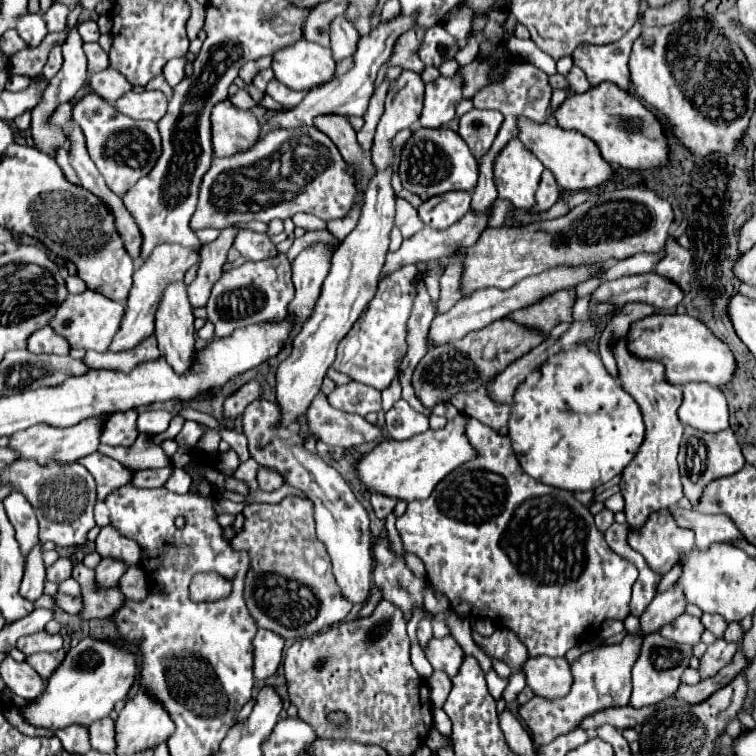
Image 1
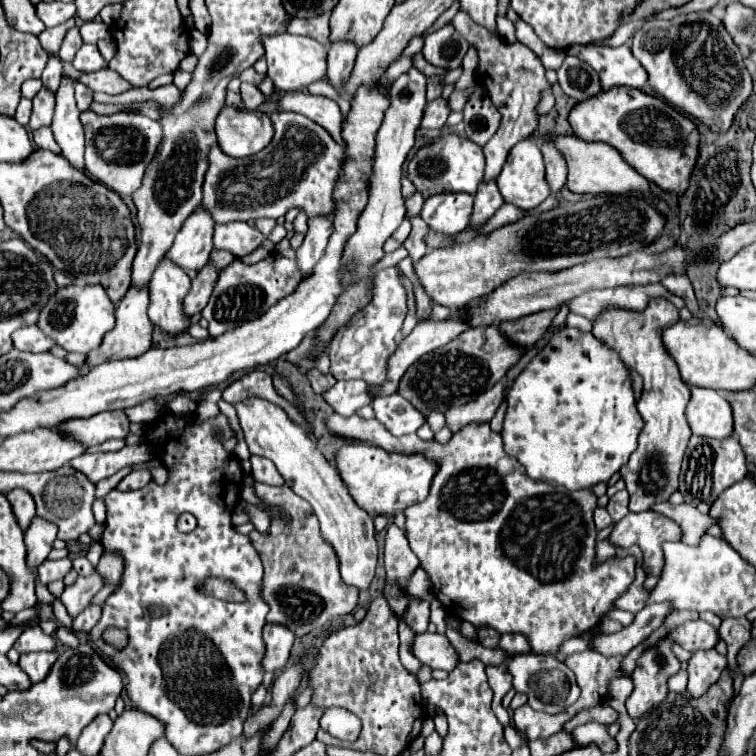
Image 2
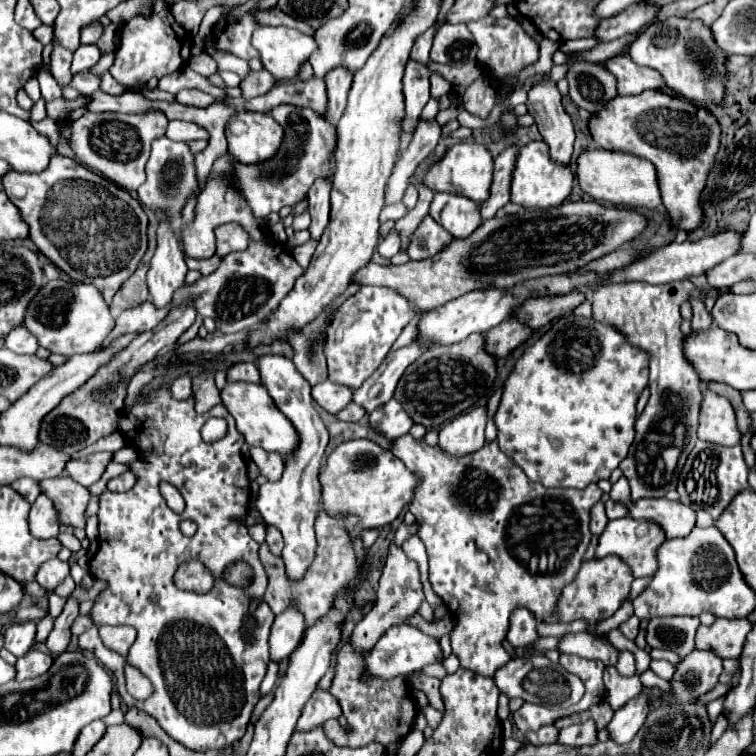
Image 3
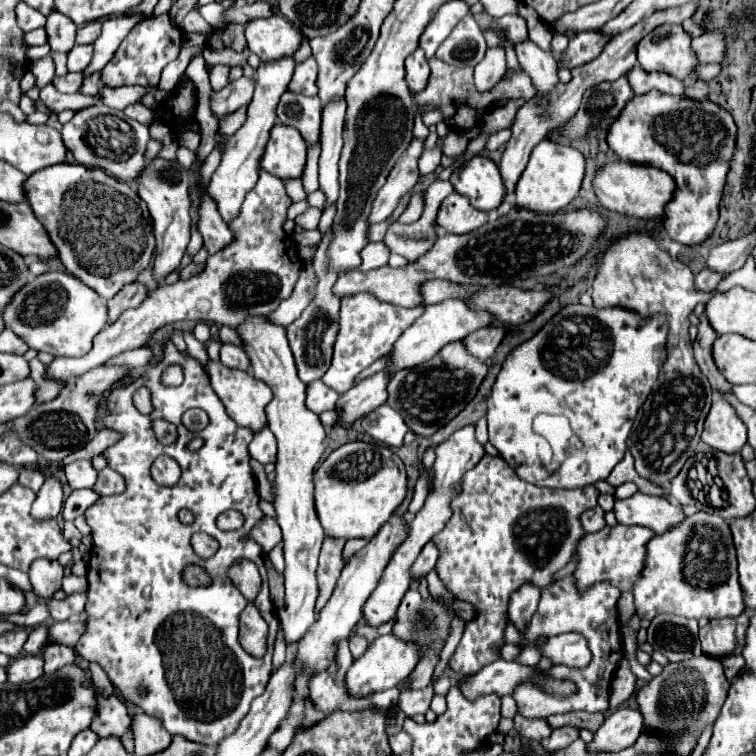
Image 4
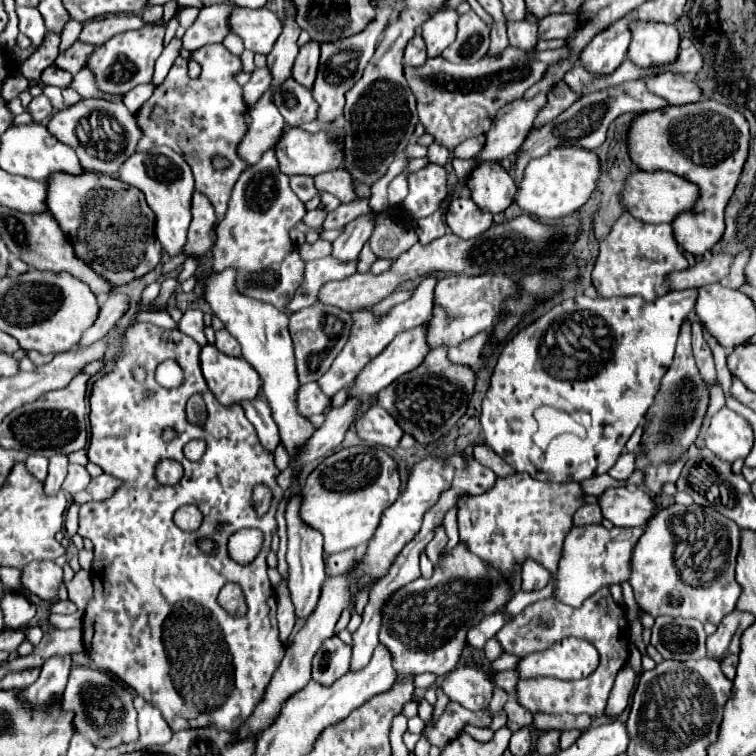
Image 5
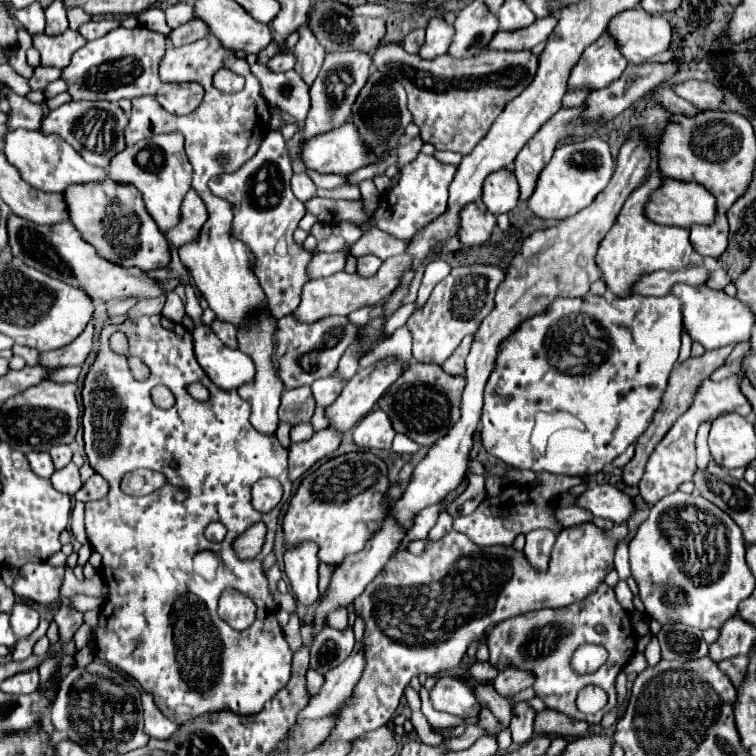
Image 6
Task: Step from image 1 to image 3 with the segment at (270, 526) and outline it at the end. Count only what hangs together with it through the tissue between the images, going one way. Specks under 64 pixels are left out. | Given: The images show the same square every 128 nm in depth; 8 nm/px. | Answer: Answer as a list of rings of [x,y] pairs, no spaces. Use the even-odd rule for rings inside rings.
[[[324,512],[316,518],[316,538],[318,538],[318,550],[312,566],[308,568],[306,576],[300,580],[300,584],[292,584],[292,602],[300,608],[306,624],[312,626],[318,618],[322,618],[334,602],[336,592],[348,586],[348,582],[356,576],[356,556],[352,556],[352,538],[348,536],[346,528]],[[266,544],[260,546],[260,560],[268,574],[268,590],[264,594],[264,600],[274,614],[280,614],[290,606],[290,580],[284,572],[284,562],[282,558],[274,556]]]

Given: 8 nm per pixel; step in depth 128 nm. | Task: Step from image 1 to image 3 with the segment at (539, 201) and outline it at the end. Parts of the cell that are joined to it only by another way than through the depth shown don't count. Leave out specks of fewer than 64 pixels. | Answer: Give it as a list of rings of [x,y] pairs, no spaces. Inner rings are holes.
[[[544,74],[542,80],[528,90],[526,106],[546,144],[550,144],[550,156],[556,162],[568,164],[576,132],[570,116],[562,108],[562,94],[558,92],[556,82],[550,80],[550,74]]]

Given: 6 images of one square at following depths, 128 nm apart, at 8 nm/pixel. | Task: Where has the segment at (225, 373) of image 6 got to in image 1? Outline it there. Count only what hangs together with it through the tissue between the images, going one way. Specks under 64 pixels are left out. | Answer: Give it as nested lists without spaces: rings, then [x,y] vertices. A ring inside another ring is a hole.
[[[256,400],[248,404],[242,414],[244,436],[248,438],[250,456],[268,468],[276,468],[290,486],[302,490],[306,498],[314,504],[314,520],[316,520],[316,534],[318,540],[326,546],[326,552],[332,560],[336,582],[342,594],[352,600],[354,604],[362,604],[370,592],[370,576],[374,568],[372,558],[372,536],[370,536],[370,520],[366,508],[354,496],[346,480],[326,464],[316,452],[310,452],[300,444],[300,434],[294,430],[280,426],[280,406],[268,400]]]

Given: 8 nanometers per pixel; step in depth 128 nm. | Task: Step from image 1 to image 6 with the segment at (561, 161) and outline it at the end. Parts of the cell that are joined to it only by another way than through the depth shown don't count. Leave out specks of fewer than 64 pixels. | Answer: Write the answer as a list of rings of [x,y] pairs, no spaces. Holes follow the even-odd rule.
[[[666,178],[664,184],[650,196],[650,202],[646,204],[646,216],[656,224],[666,226],[680,226],[680,228],[690,228],[692,224],[708,226],[714,224],[716,218],[716,198],[696,182],[678,182]]]

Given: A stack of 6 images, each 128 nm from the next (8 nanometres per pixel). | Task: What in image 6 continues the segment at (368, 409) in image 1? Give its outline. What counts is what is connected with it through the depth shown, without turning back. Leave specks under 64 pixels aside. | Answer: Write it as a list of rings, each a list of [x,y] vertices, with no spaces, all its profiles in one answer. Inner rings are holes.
[[[294,388],[294,390],[284,390],[282,394],[282,404],[278,410],[278,416],[282,422],[288,422],[290,426],[296,426],[300,422],[310,422],[314,414],[316,402],[310,392],[310,388]]]

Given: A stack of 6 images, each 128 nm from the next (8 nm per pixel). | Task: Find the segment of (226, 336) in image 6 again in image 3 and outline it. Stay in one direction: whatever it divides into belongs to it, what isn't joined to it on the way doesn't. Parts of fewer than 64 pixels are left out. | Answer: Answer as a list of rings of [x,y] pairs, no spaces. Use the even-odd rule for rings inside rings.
[[[238,362],[228,368],[228,382],[260,382],[260,372],[252,362]]]

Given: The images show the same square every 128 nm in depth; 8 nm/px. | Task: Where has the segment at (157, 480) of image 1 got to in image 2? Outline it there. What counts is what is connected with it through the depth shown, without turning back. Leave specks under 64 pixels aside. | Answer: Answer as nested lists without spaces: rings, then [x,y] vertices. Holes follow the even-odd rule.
[[[146,468],[132,470],[128,476],[124,476],[120,480],[120,484],[116,486],[116,490],[138,490],[138,488],[144,488],[150,480],[152,480],[152,476],[150,476],[150,472]]]

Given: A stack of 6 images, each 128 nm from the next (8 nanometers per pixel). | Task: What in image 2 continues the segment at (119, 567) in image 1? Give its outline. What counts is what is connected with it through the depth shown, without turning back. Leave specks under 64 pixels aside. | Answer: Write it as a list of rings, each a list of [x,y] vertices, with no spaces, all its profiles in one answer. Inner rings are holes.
[[[94,572],[92,576],[84,578],[84,576],[78,576],[78,580],[72,584],[72,586],[66,586],[64,594],[60,596],[62,604],[66,606],[68,614],[72,618],[76,618],[92,600],[92,596],[102,588],[102,578],[98,572]]]

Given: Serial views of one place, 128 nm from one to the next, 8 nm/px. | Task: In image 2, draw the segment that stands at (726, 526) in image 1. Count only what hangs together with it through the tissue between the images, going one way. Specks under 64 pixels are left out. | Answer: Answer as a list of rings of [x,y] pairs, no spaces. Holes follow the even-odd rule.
[[[660,502],[654,504],[650,510],[670,518],[672,522],[676,522],[682,530],[682,542],[684,544],[698,544],[702,534],[706,534],[708,526],[716,524],[714,518],[710,518],[708,514],[698,512],[696,508],[692,508],[690,504],[670,504],[670,502]]]

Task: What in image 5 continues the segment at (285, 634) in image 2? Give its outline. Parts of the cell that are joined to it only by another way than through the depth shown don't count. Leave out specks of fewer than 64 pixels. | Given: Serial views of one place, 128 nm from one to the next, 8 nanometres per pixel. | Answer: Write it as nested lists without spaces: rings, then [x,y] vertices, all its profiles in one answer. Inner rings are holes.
[[[226,268],[222,272],[208,270],[206,280],[202,284],[204,298],[210,304],[212,312],[224,322],[226,330],[240,342],[242,346],[242,358],[254,366],[254,370],[262,378],[262,394],[268,400],[274,420],[280,428],[280,442],[290,452],[290,460],[296,458],[298,448],[308,442],[308,438],[314,434],[314,426],[310,420],[304,420],[296,412],[296,390],[300,386],[294,366],[294,352],[292,352],[292,340],[288,334],[288,316],[274,308],[272,304],[264,304],[260,300],[252,300],[238,292],[236,288],[236,268]],[[296,480],[292,482],[292,498],[288,502],[286,508],[286,524],[288,524],[288,552],[286,552],[286,562],[288,562],[288,572],[290,572],[290,580],[288,580],[288,588],[290,588],[290,596],[292,596],[292,604],[296,608],[296,616],[308,616],[314,608],[316,602],[320,598],[320,590],[322,590],[322,582],[326,578],[324,574],[324,562],[322,562],[322,536],[318,530],[308,528],[300,518],[298,518],[298,510],[300,510],[300,488],[296,484]]]

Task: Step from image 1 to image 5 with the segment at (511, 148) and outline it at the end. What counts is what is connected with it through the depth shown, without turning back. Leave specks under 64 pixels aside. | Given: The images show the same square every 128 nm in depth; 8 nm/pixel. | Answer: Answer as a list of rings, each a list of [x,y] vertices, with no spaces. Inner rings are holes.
[[[562,146],[550,150],[548,156],[530,160],[524,180],[520,182],[520,194],[518,194],[518,206],[540,218],[540,220],[556,220],[574,214],[580,210],[592,192],[598,186],[598,180],[602,176],[600,168],[600,158],[592,150],[576,148],[576,146]]]

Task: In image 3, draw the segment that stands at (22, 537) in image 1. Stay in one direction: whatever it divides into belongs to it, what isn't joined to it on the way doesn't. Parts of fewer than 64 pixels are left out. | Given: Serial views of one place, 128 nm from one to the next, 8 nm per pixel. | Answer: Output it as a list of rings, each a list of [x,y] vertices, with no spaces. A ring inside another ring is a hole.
[[[20,478],[20,480],[12,482],[10,486],[12,486],[14,490],[18,490],[28,502],[34,502],[34,500],[38,498],[38,494],[42,492],[38,480],[32,480],[32,478]]]

